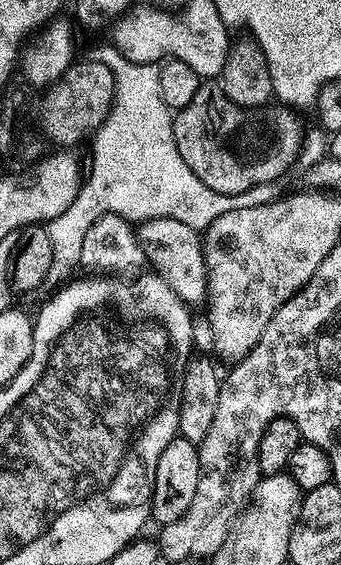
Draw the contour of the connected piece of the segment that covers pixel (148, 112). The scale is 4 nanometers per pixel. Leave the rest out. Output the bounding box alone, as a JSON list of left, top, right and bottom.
[45,43,232,291]

